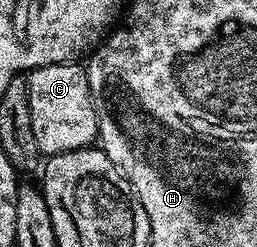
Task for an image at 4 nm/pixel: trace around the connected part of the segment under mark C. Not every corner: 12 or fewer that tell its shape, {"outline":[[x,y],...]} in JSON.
{"outline":[[81,64],[29,70],[39,154],[98,141]]}

